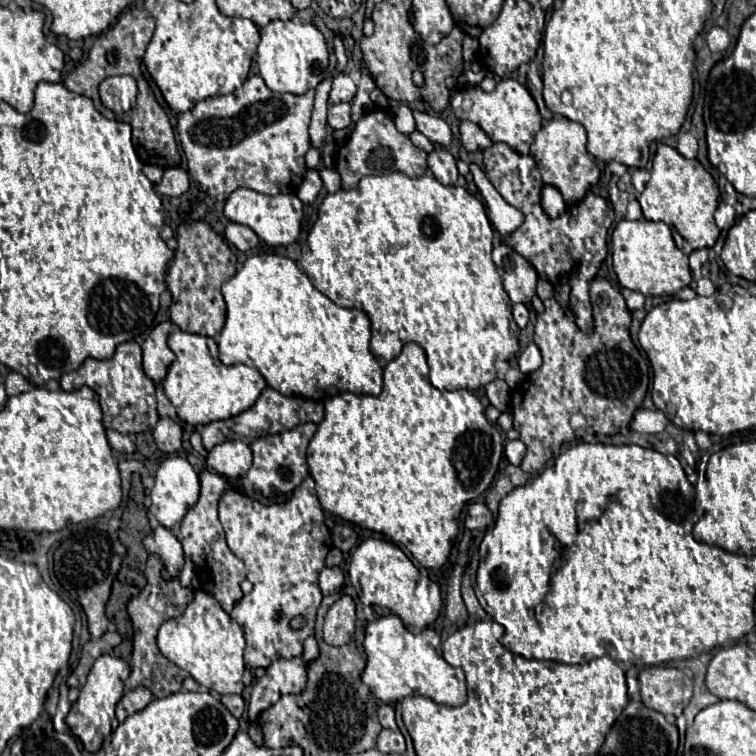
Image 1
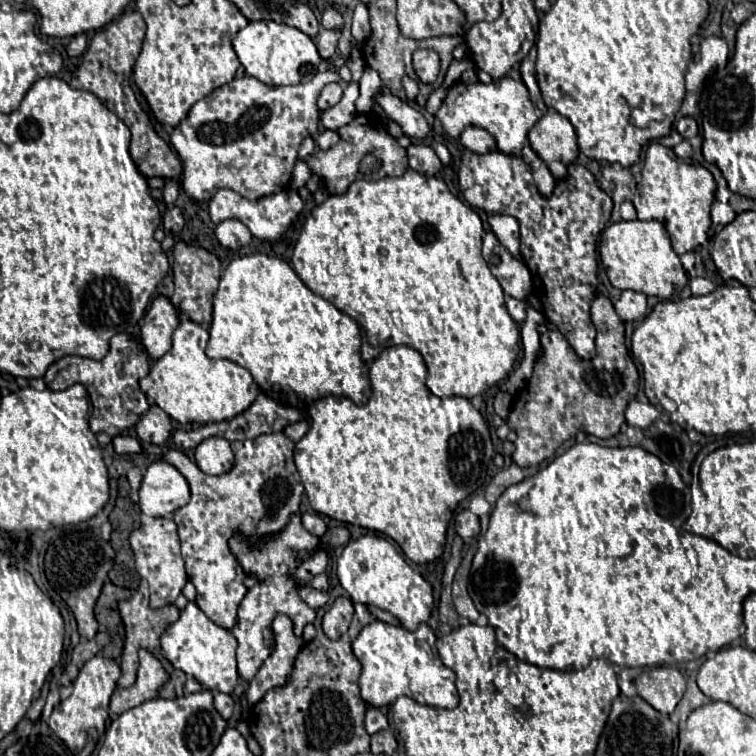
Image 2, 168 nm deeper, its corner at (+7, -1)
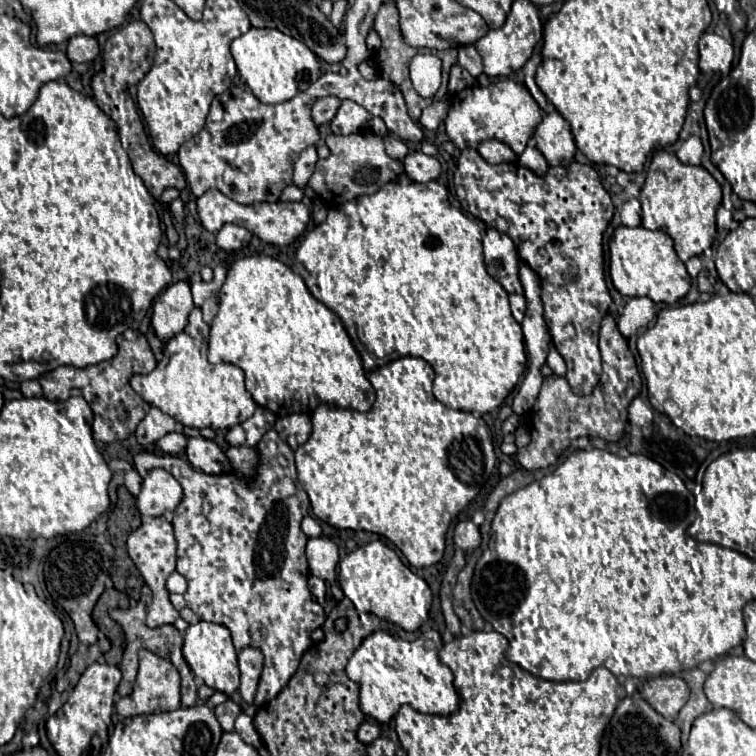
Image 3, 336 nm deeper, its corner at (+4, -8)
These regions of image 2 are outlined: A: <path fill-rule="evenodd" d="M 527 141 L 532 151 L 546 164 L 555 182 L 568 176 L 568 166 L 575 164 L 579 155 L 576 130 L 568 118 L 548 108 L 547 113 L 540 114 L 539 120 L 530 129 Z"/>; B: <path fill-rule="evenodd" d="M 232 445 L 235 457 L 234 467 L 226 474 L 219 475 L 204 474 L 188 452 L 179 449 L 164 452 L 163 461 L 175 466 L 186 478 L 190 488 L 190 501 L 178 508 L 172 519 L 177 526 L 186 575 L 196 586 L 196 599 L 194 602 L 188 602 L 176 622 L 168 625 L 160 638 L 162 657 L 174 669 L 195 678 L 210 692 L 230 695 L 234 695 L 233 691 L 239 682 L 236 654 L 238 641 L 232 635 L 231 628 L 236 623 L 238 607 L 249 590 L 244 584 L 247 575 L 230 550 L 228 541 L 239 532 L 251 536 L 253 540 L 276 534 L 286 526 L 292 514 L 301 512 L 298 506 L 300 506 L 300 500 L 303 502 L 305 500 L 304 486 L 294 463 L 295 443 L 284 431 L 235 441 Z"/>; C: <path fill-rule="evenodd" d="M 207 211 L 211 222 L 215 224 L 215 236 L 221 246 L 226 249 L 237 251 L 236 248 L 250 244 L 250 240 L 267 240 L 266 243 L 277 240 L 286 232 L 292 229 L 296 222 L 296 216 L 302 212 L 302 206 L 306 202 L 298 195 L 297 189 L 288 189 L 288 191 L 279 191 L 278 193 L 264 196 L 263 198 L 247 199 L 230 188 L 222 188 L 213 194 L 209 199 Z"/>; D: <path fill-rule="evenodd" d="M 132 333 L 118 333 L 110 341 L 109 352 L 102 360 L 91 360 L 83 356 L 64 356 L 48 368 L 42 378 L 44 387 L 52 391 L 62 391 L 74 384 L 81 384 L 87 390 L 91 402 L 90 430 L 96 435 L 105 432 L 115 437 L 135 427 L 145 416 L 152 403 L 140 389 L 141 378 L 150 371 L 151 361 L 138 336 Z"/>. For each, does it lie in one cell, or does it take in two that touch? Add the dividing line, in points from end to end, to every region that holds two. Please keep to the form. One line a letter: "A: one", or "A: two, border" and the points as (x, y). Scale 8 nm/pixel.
A: one
B: two, border (195, 600), (195, 603), (211, 619), (230, 630)
C: two, border (216, 225), (223, 219), (239, 219), (254, 239)
D: one

